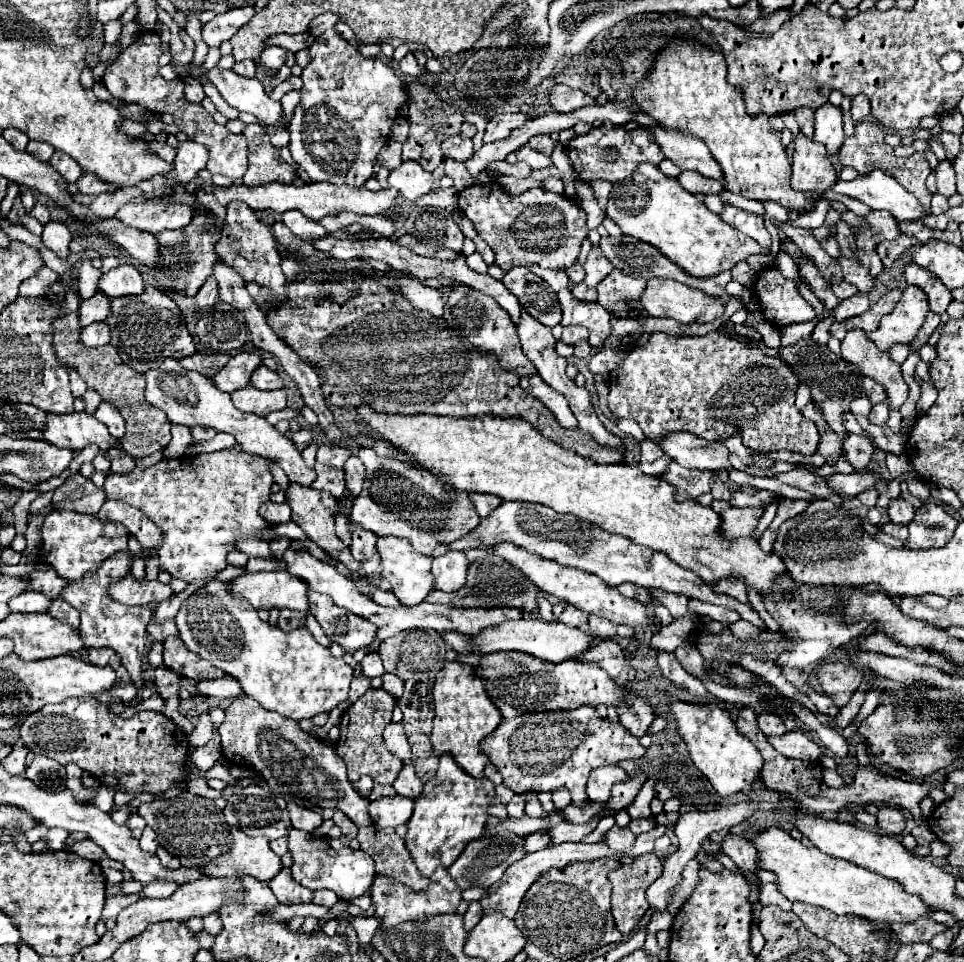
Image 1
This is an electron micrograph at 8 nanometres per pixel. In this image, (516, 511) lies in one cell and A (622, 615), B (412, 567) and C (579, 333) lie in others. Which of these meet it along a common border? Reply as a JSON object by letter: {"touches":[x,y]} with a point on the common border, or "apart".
{"A":{"touches":[554,561]},"B":"apart","C":"apart"}

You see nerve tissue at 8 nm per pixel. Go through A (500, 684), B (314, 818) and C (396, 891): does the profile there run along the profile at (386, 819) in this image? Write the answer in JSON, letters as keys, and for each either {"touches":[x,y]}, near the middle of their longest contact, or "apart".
{"A":"apart","B":"apart","C":"apart"}

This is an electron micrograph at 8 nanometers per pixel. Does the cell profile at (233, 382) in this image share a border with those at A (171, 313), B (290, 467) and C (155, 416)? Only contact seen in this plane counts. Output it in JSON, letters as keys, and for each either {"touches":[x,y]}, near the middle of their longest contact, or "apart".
{"A":"apart","B":{"touches":[218,387]},"C":"apart"}

